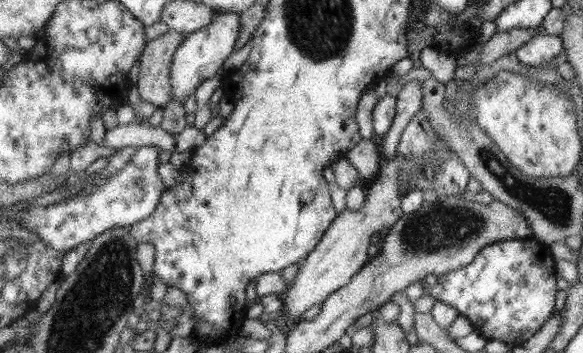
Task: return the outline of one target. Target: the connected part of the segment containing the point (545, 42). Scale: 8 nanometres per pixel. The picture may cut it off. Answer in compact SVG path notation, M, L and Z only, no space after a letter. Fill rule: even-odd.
M548 34L532 37L530 42L520 46L515 52L518 61L533 68L546 68L563 51L561 37Z

